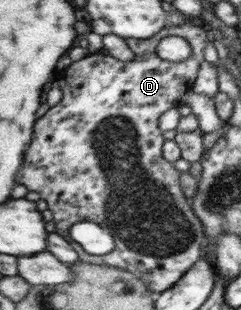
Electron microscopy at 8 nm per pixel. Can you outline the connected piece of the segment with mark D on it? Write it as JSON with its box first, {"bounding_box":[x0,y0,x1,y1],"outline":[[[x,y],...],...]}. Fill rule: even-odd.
{"bounding_box":[17,21,209,292],"outline":[[[185,21],[178,26],[161,28],[157,35],[149,39],[124,41],[133,52],[131,60],[115,59],[102,50],[87,54],[65,68],[63,78],[59,78],[63,97],[37,122],[37,132],[25,156],[23,170],[19,172],[21,180],[17,182],[28,190],[39,193],[40,198],[47,202],[49,210],[53,212],[55,232],[69,241],[79,262],[127,270],[137,276],[137,280],[143,282],[151,292],[163,292],[178,282],[195,264],[195,260],[201,256],[201,246],[205,238],[201,232],[201,222],[197,220],[196,214],[191,214],[191,208],[181,194],[180,173],[171,161],[161,158],[161,144],[164,142],[157,127],[157,120],[163,112],[178,106],[181,95],[190,90],[193,80],[196,80],[195,74],[199,74],[199,66],[204,62],[204,49],[209,41],[209,34]],[[166,36],[185,38],[191,48],[189,58],[173,62],[157,57],[155,47],[159,40]],[[83,221],[94,222],[109,231],[114,248],[108,254],[96,256],[84,253],[69,237],[69,226]]]}

